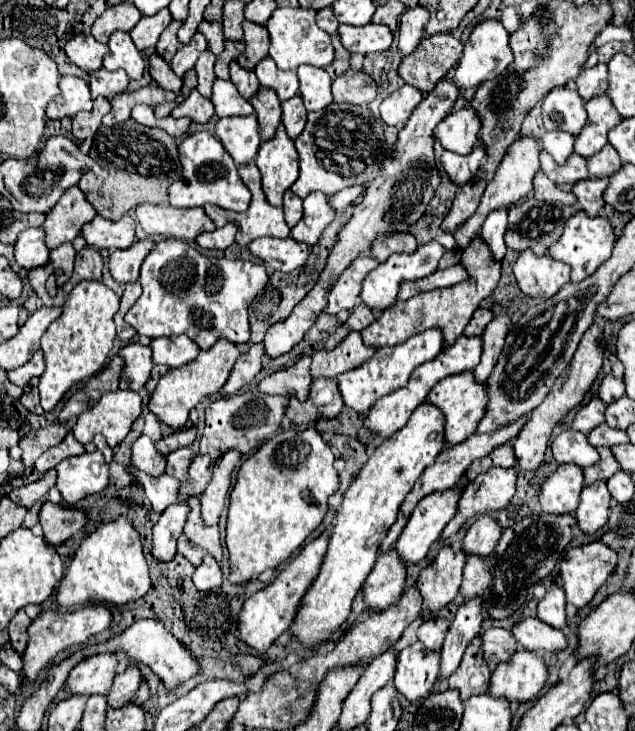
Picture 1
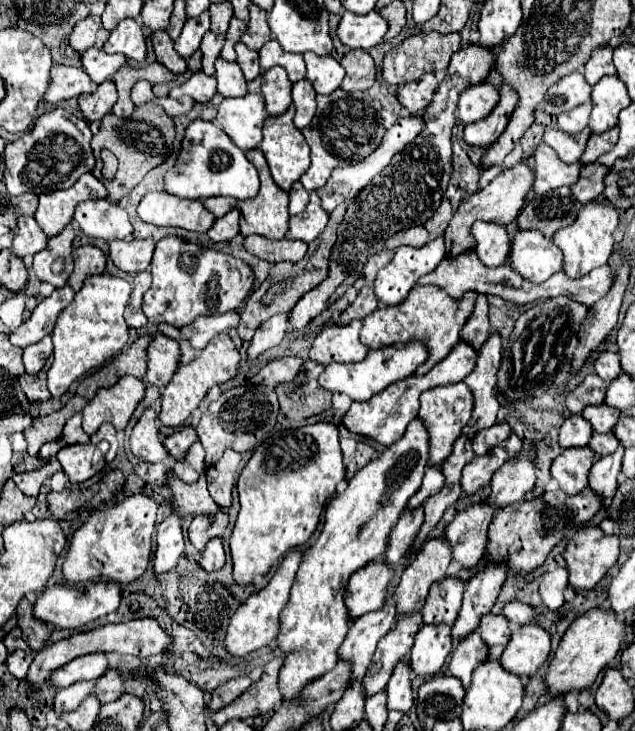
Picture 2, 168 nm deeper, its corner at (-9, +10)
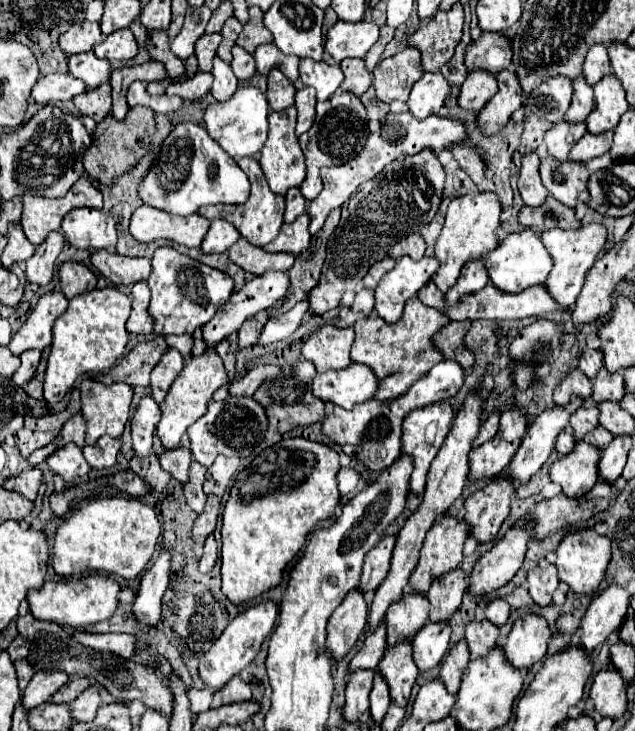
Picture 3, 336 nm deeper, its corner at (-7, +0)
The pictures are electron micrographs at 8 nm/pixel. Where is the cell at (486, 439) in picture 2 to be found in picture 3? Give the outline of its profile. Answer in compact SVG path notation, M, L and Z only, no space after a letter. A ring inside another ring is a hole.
M491 412L487 416L487 420L481 424L481 430L479 430L479 436L473 440L473 448L481 446L483 442L489 442L495 438L497 434L497 428L499 428L499 412Z

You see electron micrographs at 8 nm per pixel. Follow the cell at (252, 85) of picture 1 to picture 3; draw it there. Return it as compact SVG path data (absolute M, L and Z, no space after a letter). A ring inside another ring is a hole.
M239 46L233 48L231 68L233 68L235 76L239 78L239 82L243 82L243 84L249 82L249 80L255 76L255 72L257 72L257 68L255 68L255 58L253 58L249 52L245 52L243 48L239 48Z

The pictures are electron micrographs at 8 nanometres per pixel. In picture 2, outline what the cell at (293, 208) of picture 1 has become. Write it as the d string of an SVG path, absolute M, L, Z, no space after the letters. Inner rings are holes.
M295 182L289 190L289 214L295 216L295 214L303 212L307 202L309 202L309 192L303 188L301 182Z

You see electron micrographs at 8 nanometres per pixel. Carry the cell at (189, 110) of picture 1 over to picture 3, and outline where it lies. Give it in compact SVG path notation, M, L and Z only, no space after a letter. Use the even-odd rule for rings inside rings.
M197 72L191 80L171 82L167 88L169 96L179 96L183 100L201 100L211 90L213 76L207 72Z

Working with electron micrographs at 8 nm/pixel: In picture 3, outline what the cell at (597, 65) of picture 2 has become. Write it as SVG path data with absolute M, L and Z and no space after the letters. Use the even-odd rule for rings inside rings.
M595 44L589 48L585 62L583 62L583 76L589 86L595 86L603 76L611 74L611 64L607 56L607 46Z

